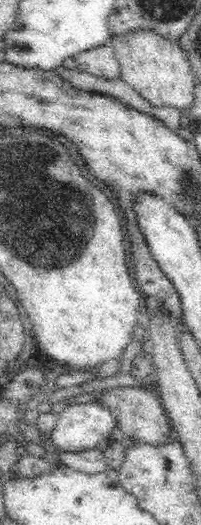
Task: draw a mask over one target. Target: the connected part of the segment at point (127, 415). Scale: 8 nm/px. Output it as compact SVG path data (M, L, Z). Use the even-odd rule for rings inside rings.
M149 387L103 388L98 391L94 403L104 407L104 410L112 415L115 426L120 428L123 434L133 437L135 440L150 441L152 444L156 444L157 441L164 440L168 434L172 433L157 393Z

